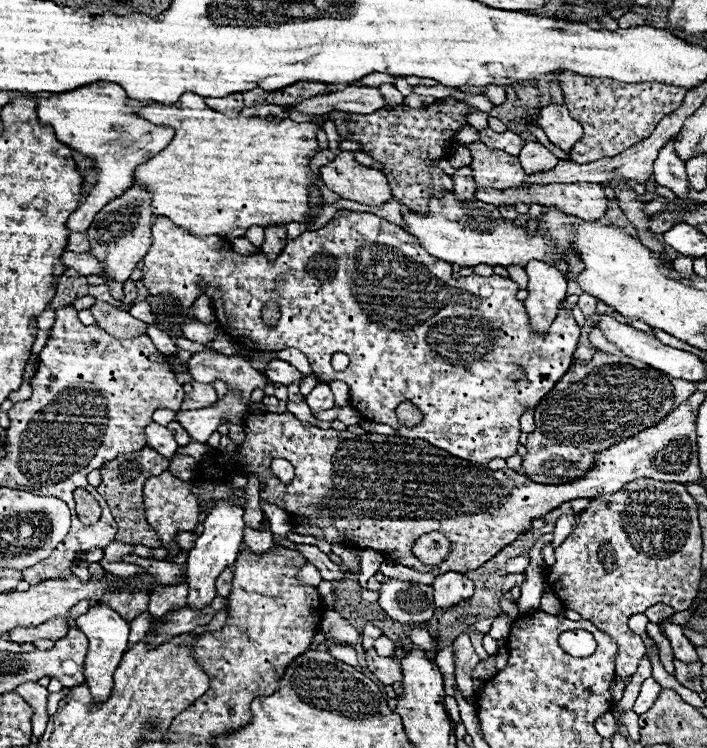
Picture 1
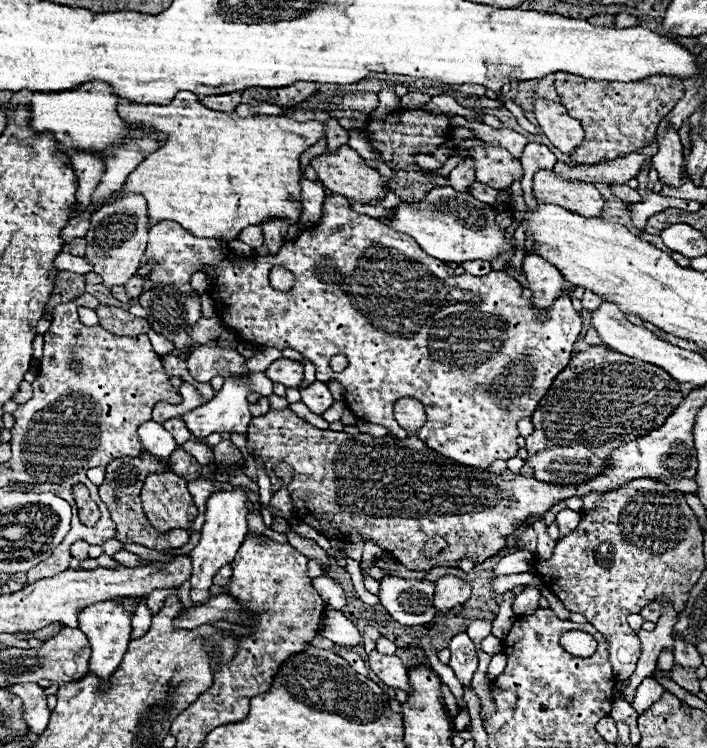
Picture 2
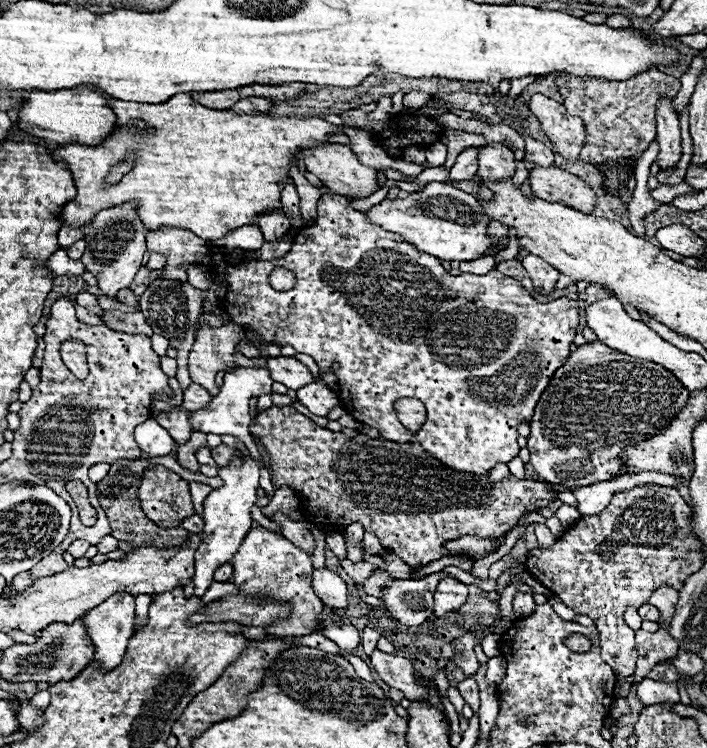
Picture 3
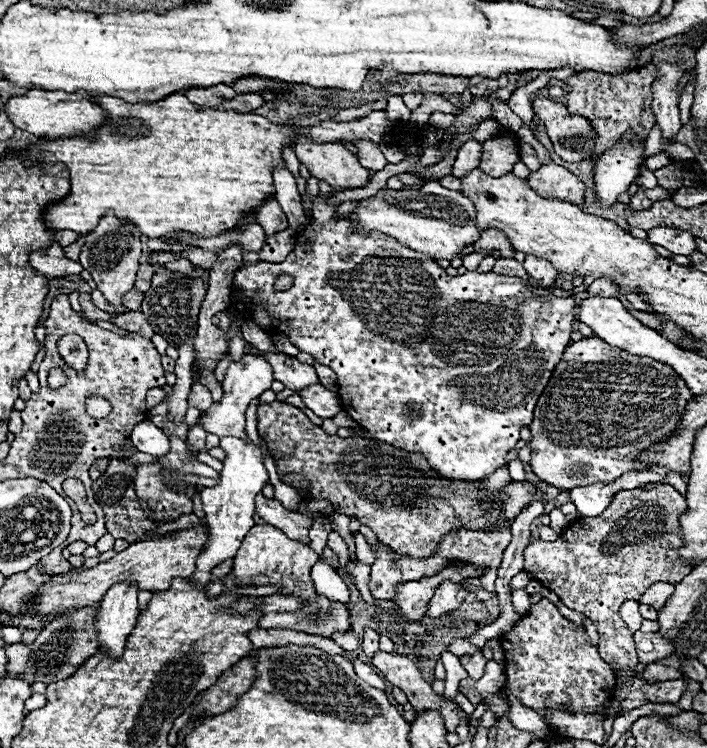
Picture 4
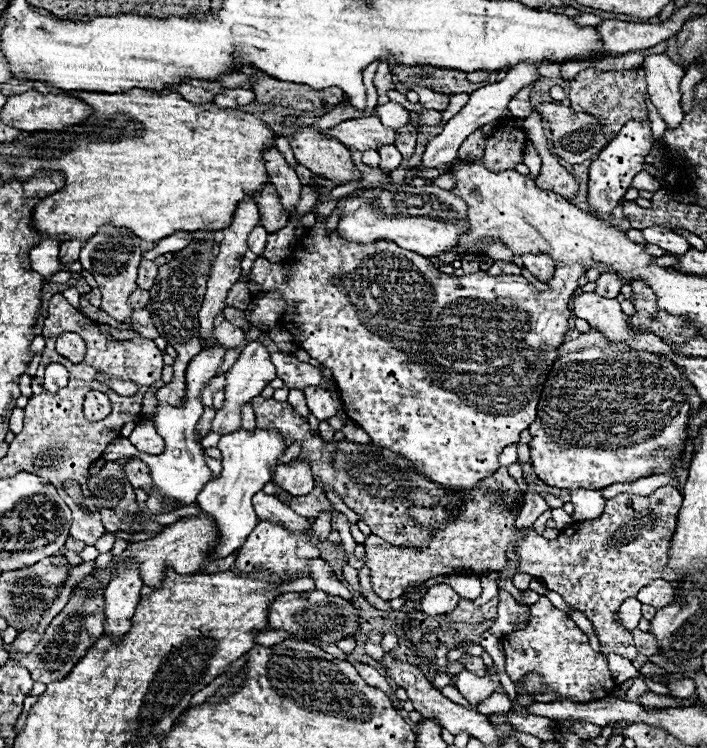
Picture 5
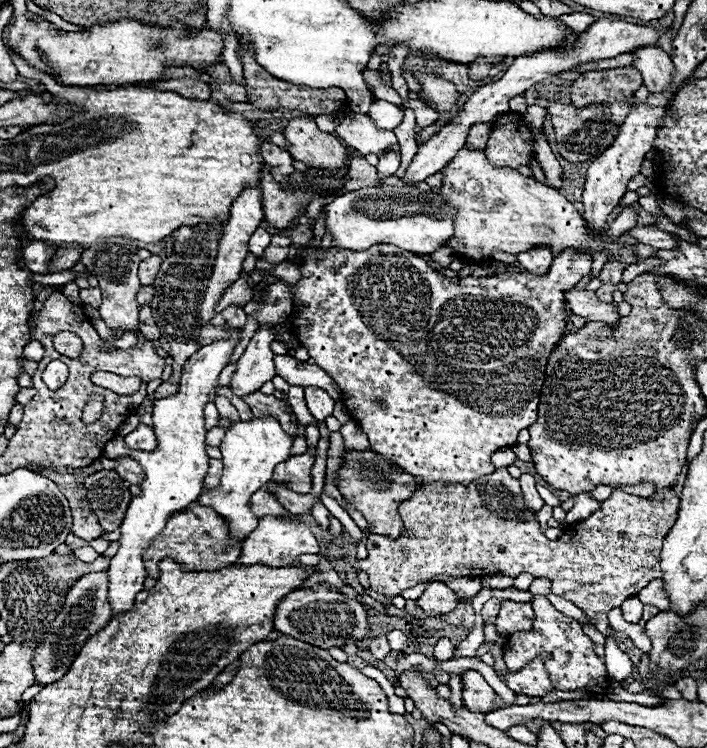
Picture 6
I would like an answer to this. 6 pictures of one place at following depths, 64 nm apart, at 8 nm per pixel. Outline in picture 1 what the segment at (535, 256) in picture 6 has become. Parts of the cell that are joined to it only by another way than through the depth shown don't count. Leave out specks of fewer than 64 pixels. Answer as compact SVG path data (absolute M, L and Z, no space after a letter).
M532 260L526 266L526 272L530 276L530 282L526 288L528 298L524 300L524 308L530 318L532 330L544 336L552 320L558 316L558 306L566 298L566 278L554 266L538 260Z

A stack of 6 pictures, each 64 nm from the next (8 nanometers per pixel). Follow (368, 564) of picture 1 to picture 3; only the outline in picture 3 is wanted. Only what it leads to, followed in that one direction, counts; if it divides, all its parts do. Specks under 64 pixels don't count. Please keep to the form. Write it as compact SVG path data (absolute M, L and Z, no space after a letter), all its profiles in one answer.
M364 532L364 548L366 548L366 554L382 554L384 552L378 538L374 534L368 534L368 532Z

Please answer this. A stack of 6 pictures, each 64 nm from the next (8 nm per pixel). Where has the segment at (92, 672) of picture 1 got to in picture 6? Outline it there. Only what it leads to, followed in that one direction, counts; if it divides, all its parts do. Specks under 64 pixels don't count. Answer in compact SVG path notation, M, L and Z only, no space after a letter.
M232 328L228 340L218 340L212 344L202 346L194 356L188 358L182 370L180 388L176 396L170 396L166 400L154 402L154 432L158 436L158 448L154 452L134 452L124 444L122 436L116 436L106 444L104 456L114 460L118 456L130 456L138 460L144 468L144 482L140 484L142 496L134 496L128 512L122 520L122 538L120 538L120 550L110 560L108 576L110 576L110 588L108 588L108 600L112 608L112 616L118 616L122 612L128 612L134 608L136 594L142 590L142 582L146 578L142 554L146 552L146 544L154 540L158 532L166 526L166 518L194 500L198 500L202 492L204 478L208 474L208 456L206 456L206 428L204 428L204 406L208 402L208 392L218 380L218 374L228 364L228 356L232 354L234 346L240 340L240 328Z

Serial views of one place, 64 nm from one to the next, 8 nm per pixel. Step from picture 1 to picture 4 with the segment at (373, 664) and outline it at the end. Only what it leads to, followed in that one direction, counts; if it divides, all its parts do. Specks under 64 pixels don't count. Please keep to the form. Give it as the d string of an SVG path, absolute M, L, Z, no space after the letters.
M376 652L372 662L386 682L400 688L408 696L408 702L414 706L414 710L438 710L446 720L446 730L456 732L460 722L456 706L444 696L438 696L430 684L424 682L420 670L406 656Z

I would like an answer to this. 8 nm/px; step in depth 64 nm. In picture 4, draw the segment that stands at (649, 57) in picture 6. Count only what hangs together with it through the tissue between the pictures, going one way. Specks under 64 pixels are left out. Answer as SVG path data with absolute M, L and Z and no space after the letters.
M652 62L658 66L660 78L652 84L652 110L656 114L656 122L662 130L662 138L666 144L676 142L676 134L682 126L680 122L680 110L678 110L678 82L684 74L684 70L666 64L666 62Z

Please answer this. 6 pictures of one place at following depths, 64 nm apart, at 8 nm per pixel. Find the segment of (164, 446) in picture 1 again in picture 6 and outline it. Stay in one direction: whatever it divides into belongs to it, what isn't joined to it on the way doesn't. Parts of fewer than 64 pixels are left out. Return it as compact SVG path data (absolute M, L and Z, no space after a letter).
M140 424L134 432L130 432L126 438L126 444L128 448L132 450L144 450L144 452L152 452L154 448L158 448L158 440L156 440L156 434L150 426L146 424Z

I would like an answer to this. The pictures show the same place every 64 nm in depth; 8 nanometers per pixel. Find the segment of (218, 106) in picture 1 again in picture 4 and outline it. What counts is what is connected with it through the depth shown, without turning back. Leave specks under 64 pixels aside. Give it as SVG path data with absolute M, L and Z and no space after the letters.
M214 86L214 88L190 88L184 92L190 102L206 106L206 108L216 108L224 100L232 100L236 96L232 86Z

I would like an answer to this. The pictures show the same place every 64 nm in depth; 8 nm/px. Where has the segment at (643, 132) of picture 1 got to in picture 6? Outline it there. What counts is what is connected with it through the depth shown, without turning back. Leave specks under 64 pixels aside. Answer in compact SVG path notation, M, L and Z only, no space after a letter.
M614 68L614 70L598 70L598 72L584 72L580 78L576 78L570 86L570 96L572 96L572 106L576 108L586 108L592 104L606 104L610 112L610 122L620 126L624 118L630 114L630 108L636 106L634 102L634 92L642 86L642 76L636 68Z

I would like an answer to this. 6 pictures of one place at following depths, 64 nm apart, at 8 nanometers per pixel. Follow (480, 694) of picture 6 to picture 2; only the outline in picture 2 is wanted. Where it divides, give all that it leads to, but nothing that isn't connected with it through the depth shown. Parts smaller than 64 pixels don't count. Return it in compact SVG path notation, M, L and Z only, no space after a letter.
M494 654L492 660L490 660L490 666L488 666L488 678L494 680L496 676L500 676L506 668L506 656L504 654Z

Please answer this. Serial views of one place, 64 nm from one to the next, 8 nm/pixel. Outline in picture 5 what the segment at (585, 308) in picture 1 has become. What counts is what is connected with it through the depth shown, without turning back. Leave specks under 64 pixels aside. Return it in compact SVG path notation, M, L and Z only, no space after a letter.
M600 274L596 280L596 290L598 296L618 296L622 288L622 280L616 274Z

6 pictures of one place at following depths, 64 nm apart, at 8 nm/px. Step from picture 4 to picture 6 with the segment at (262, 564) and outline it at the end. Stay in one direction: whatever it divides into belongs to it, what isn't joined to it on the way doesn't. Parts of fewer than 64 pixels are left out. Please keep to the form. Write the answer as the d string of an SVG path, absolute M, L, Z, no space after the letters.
M264 516L260 518L256 530L242 542L242 552L236 564L250 566L250 564L268 564L272 568L282 568L282 566L302 566L298 562L300 554L318 554L320 548L316 544L316 538L312 536L310 528L302 524L300 520L284 520L284 518L274 518L274 516Z

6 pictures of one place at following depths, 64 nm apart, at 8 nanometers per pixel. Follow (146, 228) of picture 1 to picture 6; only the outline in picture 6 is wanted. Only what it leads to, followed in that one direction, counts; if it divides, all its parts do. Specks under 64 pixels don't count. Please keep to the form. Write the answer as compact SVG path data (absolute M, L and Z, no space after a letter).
M122 236L104 238L104 242L90 246L82 250L80 262L86 266L86 270L98 278L100 290L102 290L102 304L100 304L100 316L102 320L114 330L114 336L122 336L122 332L138 332L138 310L136 304L136 292L140 290L138 282L138 246L136 240L128 240Z

